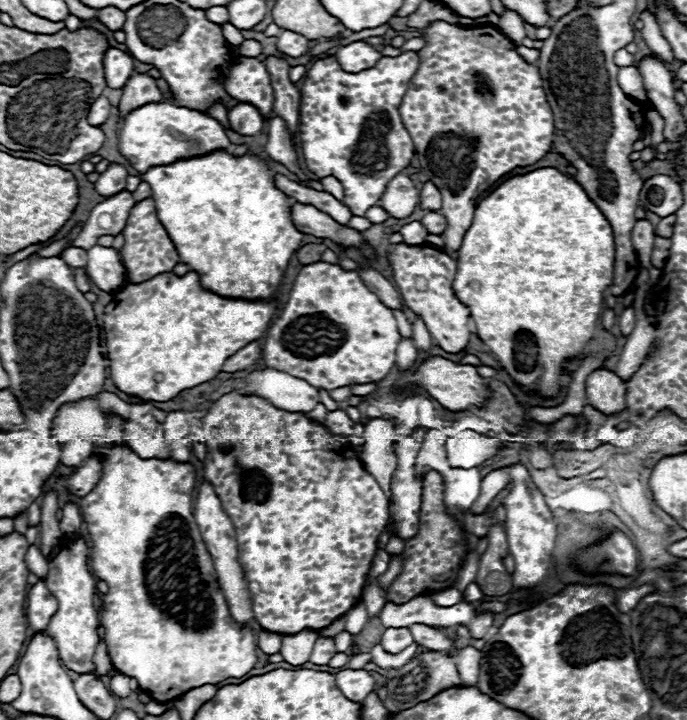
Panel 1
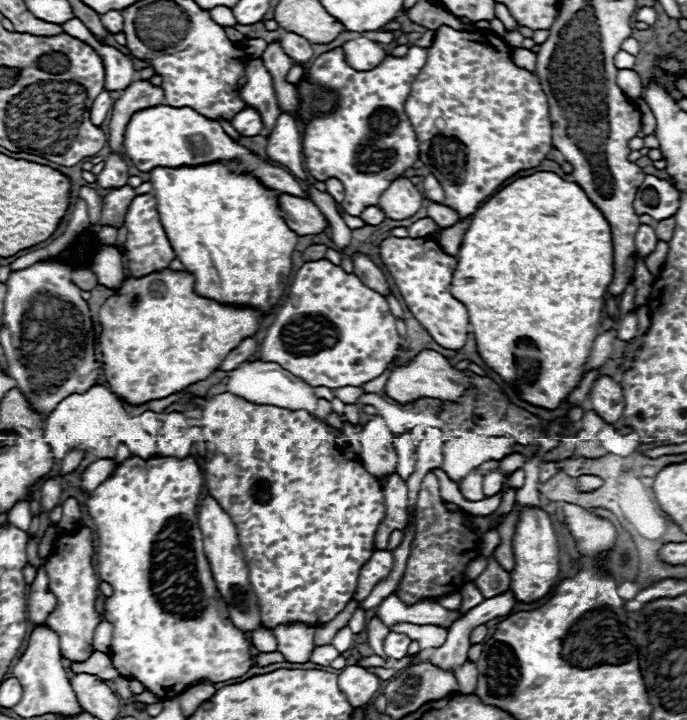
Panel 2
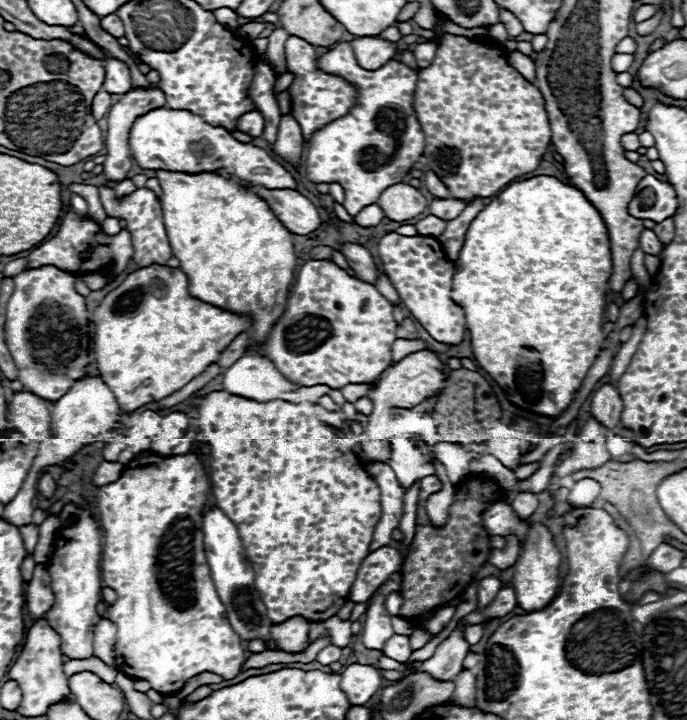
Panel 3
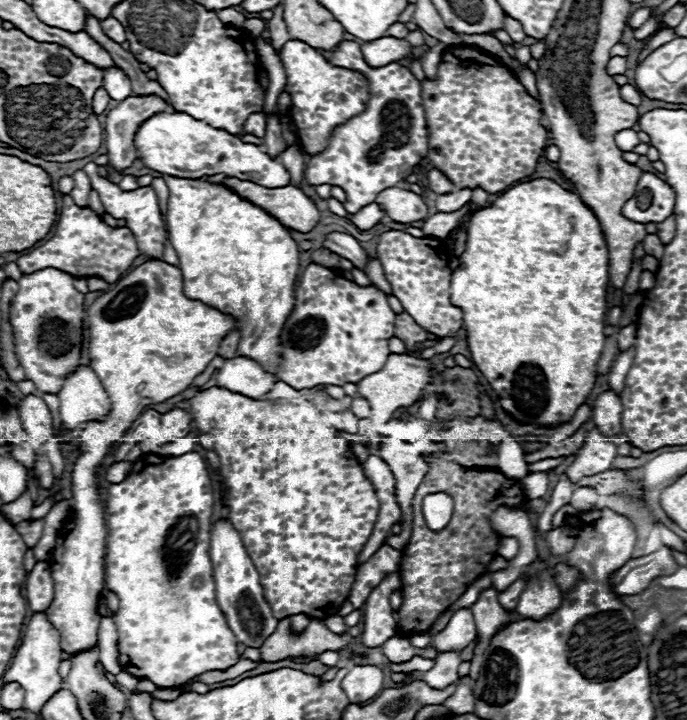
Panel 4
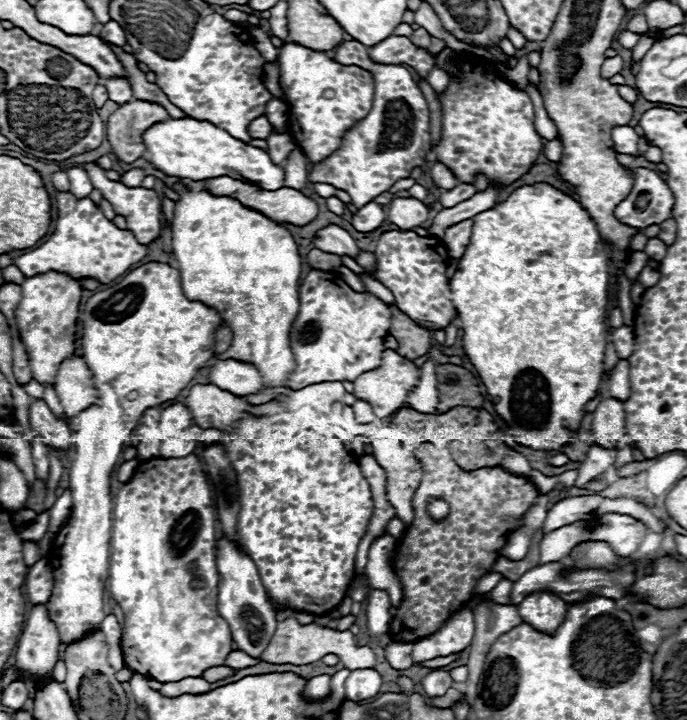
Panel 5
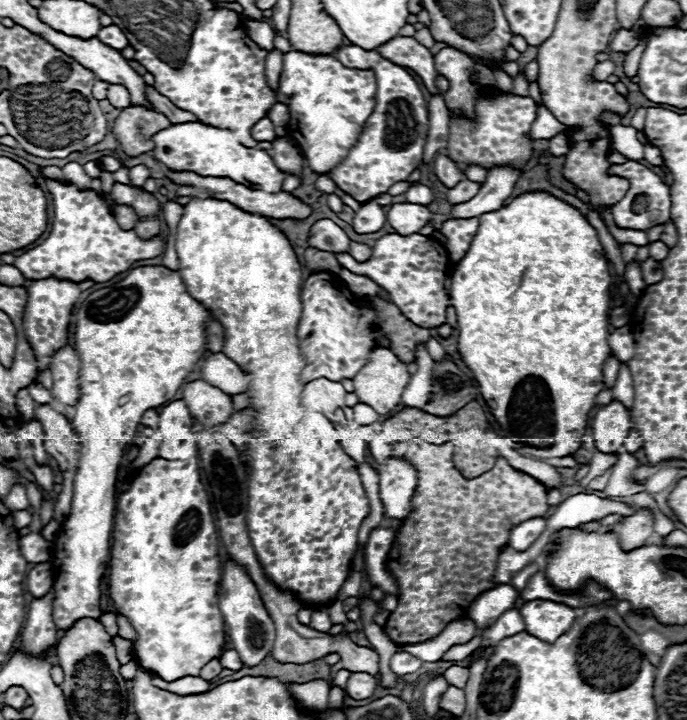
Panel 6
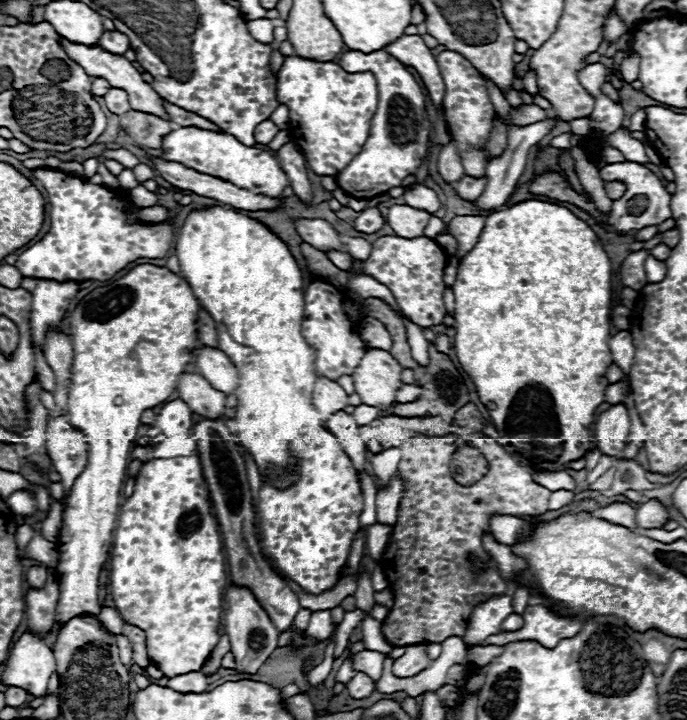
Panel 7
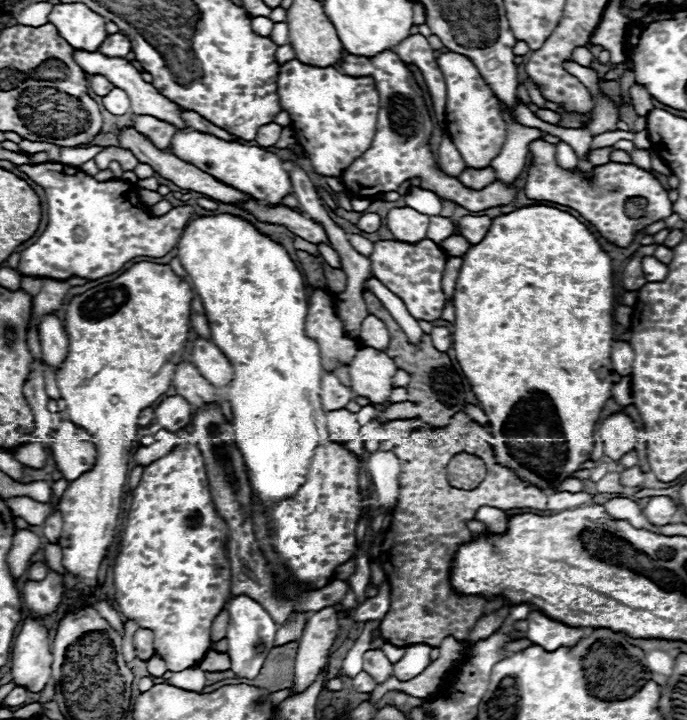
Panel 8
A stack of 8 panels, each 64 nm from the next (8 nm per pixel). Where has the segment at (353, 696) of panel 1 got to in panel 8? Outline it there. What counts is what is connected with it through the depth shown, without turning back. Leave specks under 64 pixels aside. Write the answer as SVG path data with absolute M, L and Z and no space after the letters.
M360 672L360 674L356 674L354 678L352 678L352 682L354 682L354 690L356 692L366 692L366 694L370 694L374 688L376 688L376 680L368 674L368 672Z

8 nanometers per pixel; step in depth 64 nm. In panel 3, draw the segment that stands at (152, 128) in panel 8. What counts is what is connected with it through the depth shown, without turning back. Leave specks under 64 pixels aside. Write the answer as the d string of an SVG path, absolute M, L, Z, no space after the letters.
M132 88L128 94L124 94L120 98L118 104L114 104L108 112L108 132L106 132L106 162L104 162L104 176L108 180L114 180L114 182L120 182L126 178L130 166L132 166L132 152L130 152L130 144L128 144L128 138L130 138L130 130L132 130L132 124L148 114L150 110L156 110L156 108L164 108L166 106L166 98L164 98L164 92L162 90L136 90Z

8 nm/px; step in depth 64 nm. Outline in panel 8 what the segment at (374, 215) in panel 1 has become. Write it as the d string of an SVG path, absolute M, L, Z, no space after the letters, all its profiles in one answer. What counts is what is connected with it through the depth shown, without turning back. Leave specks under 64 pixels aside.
M362 214L362 218L356 224L362 232L376 232L380 228L380 216L378 214Z

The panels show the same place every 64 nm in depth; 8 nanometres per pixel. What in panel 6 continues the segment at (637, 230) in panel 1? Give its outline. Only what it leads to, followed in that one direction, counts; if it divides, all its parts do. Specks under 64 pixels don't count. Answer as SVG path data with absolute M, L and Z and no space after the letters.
M650 242L650 258L654 258L654 260L664 260L666 256L668 256L668 252L670 252L670 248L664 244L664 242Z

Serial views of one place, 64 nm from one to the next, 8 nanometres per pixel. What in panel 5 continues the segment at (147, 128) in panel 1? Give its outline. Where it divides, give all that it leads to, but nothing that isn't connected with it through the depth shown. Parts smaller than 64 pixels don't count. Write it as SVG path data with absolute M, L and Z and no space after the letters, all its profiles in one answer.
M168 118L166 122L152 126L144 134L144 144L144 158L168 176L190 180L230 176L242 182L256 182L256 186L264 190L278 190L280 186L284 186L284 168L274 164L264 150L236 140L226 130L216 128L210 122L198 122L194 118Z

